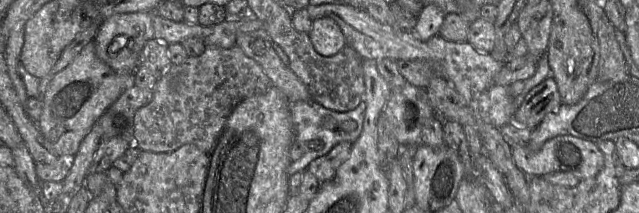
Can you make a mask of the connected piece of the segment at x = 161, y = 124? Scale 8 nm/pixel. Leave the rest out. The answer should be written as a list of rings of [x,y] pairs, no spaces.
[[[235,45],[228,49],[207,47],[203,54],[188,57],[182,64],[171,66],[157,79],[152,90],[152,101],[139,108],[134,115],[134,145],[142,151],[172,152],[185,144],[194,144],[205,153],[210,153],[221,136],[228,118],[244,99],[261,95],[273,86],[262,67]]]

